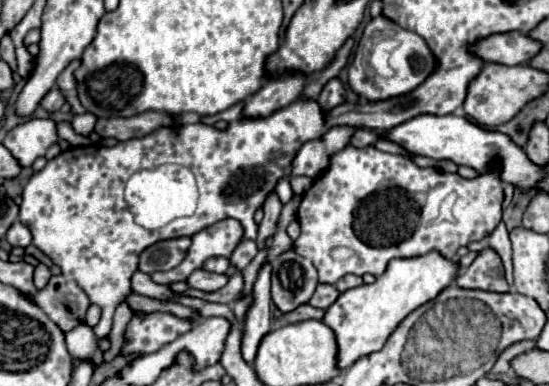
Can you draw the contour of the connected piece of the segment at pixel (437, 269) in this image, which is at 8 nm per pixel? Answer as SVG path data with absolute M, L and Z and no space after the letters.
M429 252L419 258L395 258L389 262L383 276L373 284L361 284L343 292L323 316L323 322L333 330L337 342L337 368L347 370L359 358L369 356L383 348L397 324L415 308L433 300L455 278L457 262L441 258L437 252Z

